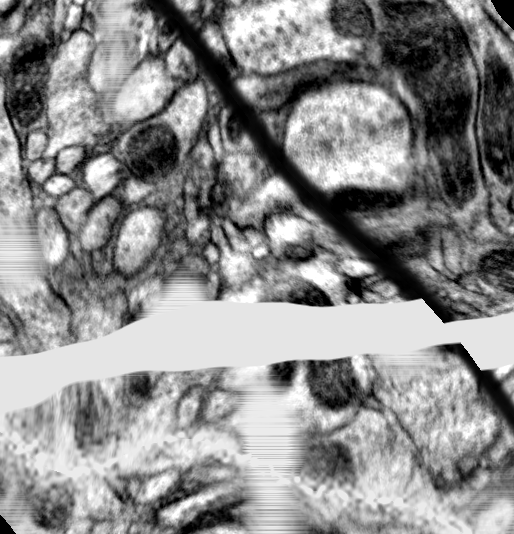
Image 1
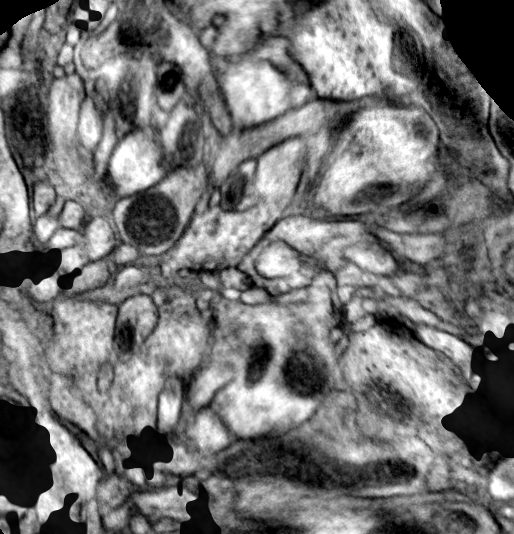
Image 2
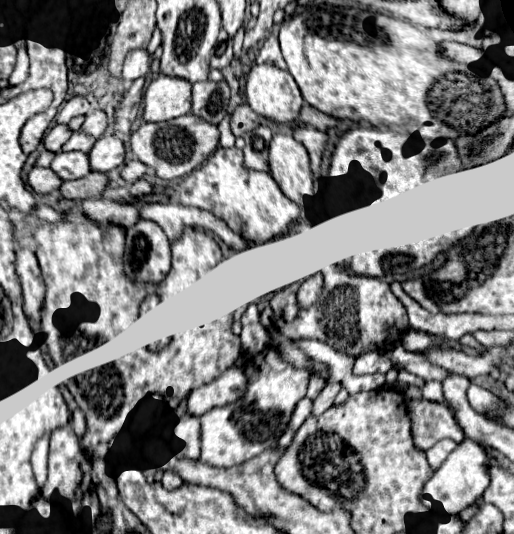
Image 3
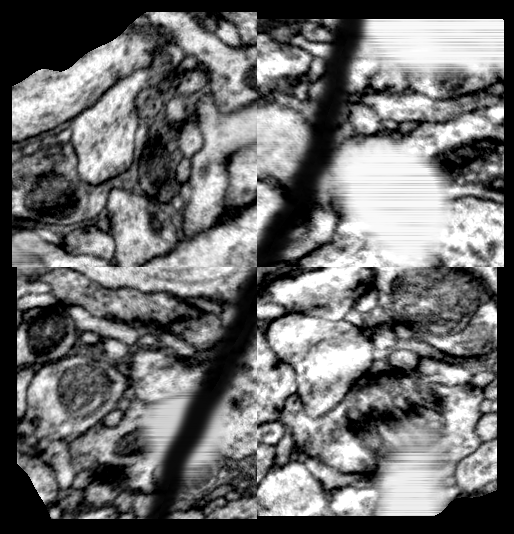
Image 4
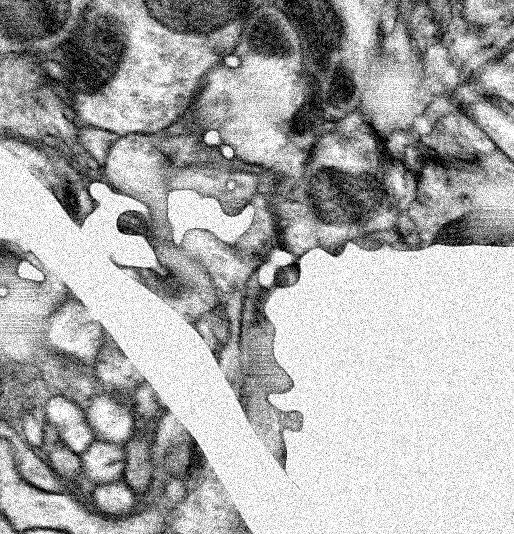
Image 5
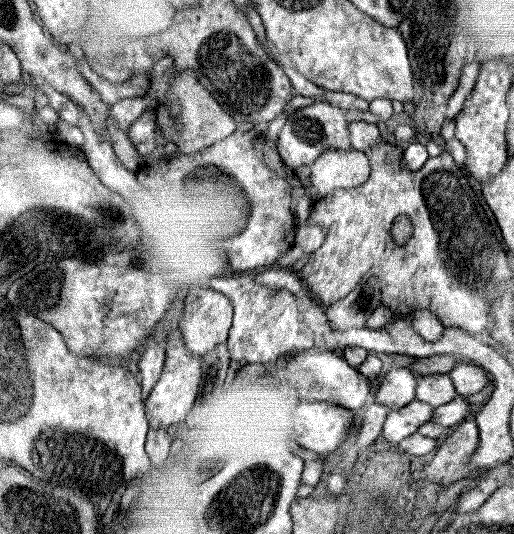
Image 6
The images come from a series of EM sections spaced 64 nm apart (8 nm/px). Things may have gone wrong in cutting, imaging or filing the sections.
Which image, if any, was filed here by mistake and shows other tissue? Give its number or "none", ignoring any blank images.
4

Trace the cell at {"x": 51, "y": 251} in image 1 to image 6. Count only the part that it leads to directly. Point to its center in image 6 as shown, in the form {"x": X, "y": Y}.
{"x": 469, "y": 378}

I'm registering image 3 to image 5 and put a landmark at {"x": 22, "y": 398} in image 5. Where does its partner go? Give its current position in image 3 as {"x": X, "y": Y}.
{"x": 92, "y": 91}

